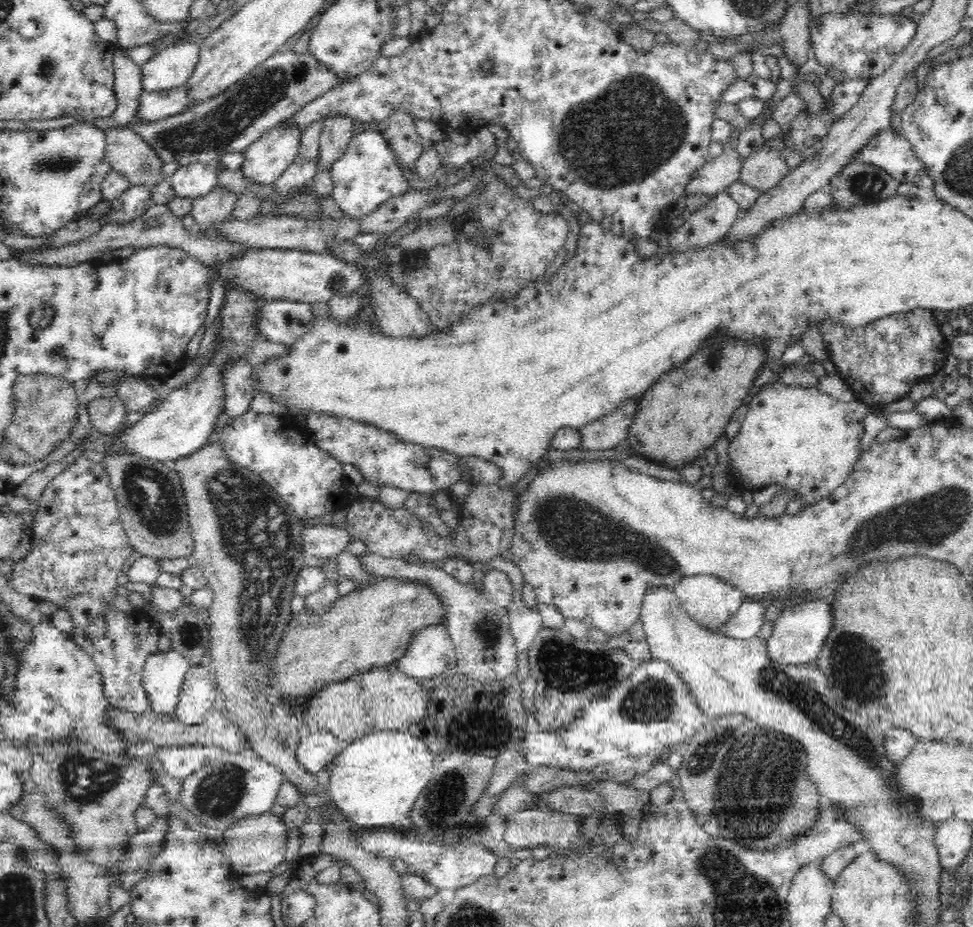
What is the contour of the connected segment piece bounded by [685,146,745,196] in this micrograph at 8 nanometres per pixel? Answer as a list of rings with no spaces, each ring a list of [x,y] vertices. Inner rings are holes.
[[[726,147],[724,152],[708,161],[687,184],[686,196],[690,194],[715,195],[721,190],[727,190],[730,184],[739,180],[744,156],[737,151],[737,147]]]

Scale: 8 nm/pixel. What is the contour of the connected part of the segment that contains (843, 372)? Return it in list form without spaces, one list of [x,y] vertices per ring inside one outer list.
[[[916,308],[910,313],[884,317],[853,329],[832,324],[826,320],[820,326],[821,336],[826,342],[828,358],[837,368],[838,375],[852,387],[858,400],[871,407],[881,407],[896,400],[908,397],[914,384],[929,379],[942,371],[946,356],[950,352],[950,342],[942,334],[941,325],[929,309]]]

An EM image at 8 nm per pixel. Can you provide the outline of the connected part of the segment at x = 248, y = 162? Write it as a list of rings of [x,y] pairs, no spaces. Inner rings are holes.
[[[282,123],[255,140],[243,152],[241,171],[244,178],[267,186],[276,182],[296,158],[303,130]]]

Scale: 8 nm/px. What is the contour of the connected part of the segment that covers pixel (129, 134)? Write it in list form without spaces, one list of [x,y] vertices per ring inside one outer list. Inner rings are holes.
[[[127,126],[110,128],[105,131],[105,142],[105,155],[108,156],[111,167],[116,172],[121,172],[132,185],[148,186],[152,189],[165,179],[162,176],[162,166],[165,162],[139,132]]]

